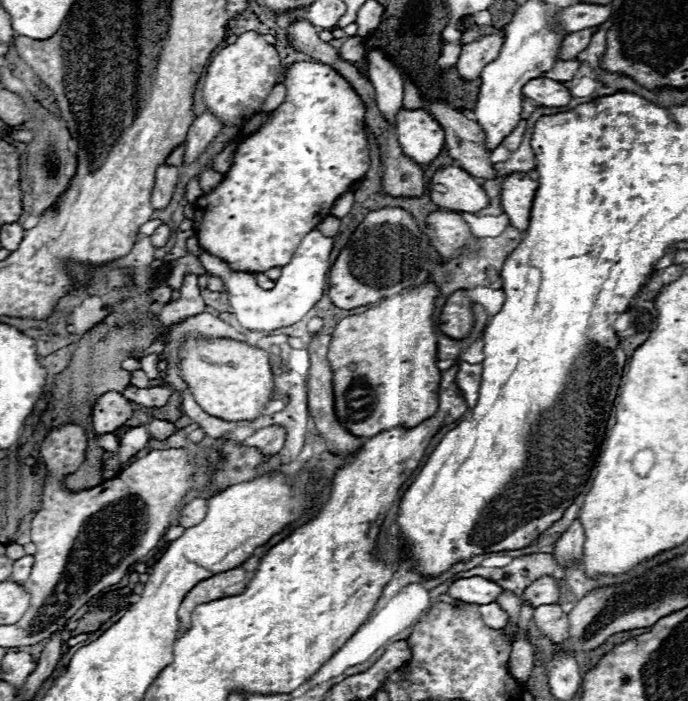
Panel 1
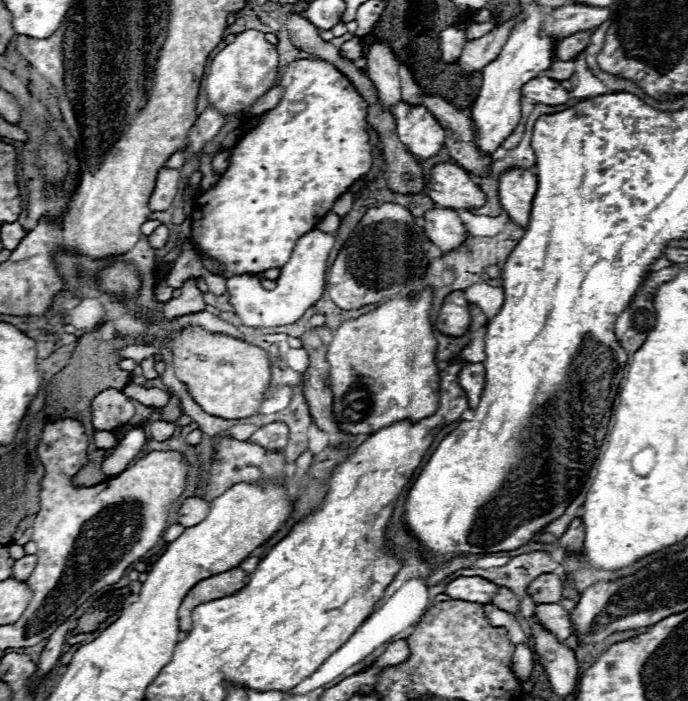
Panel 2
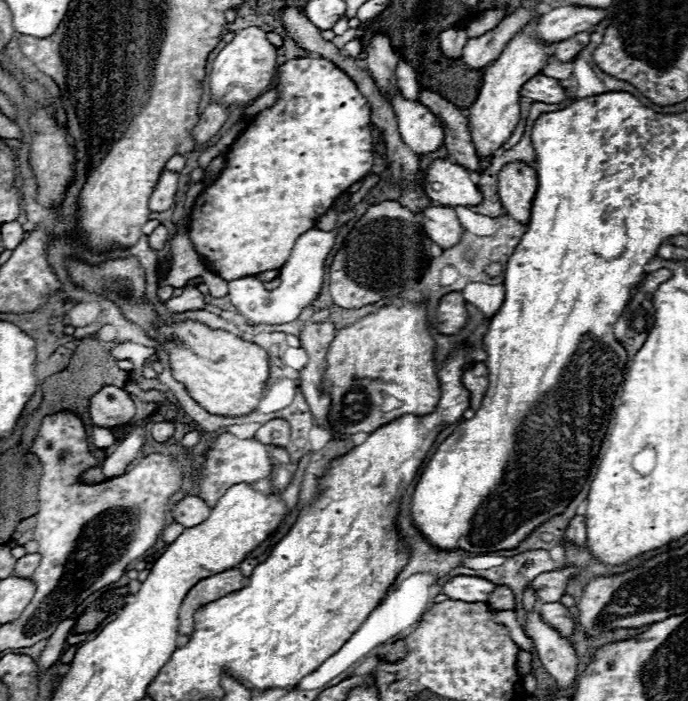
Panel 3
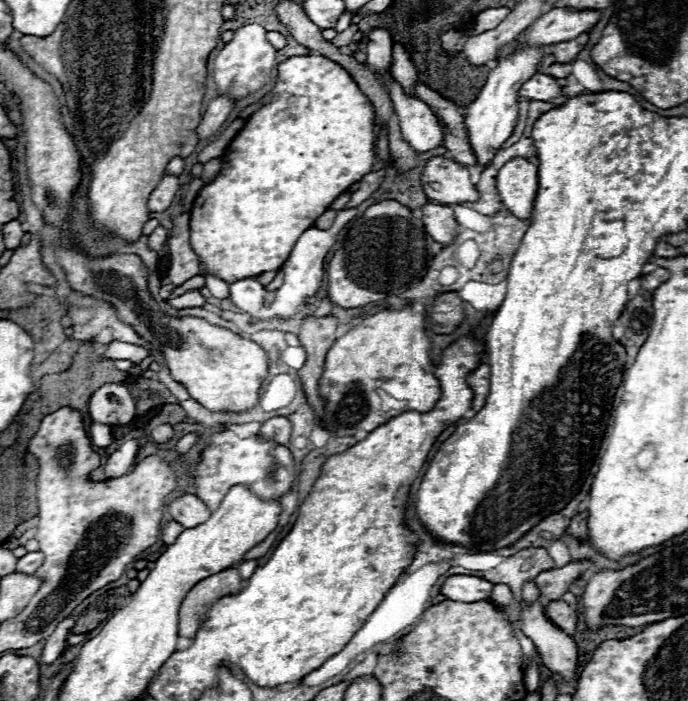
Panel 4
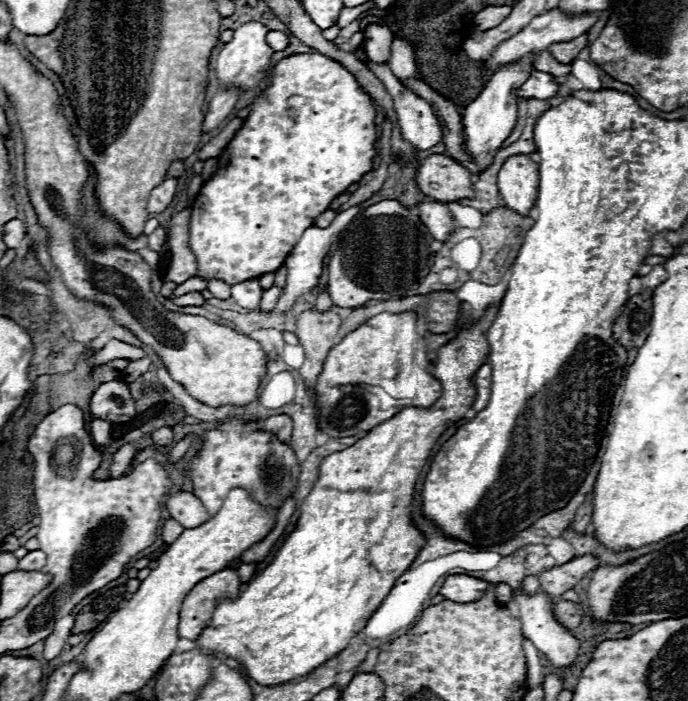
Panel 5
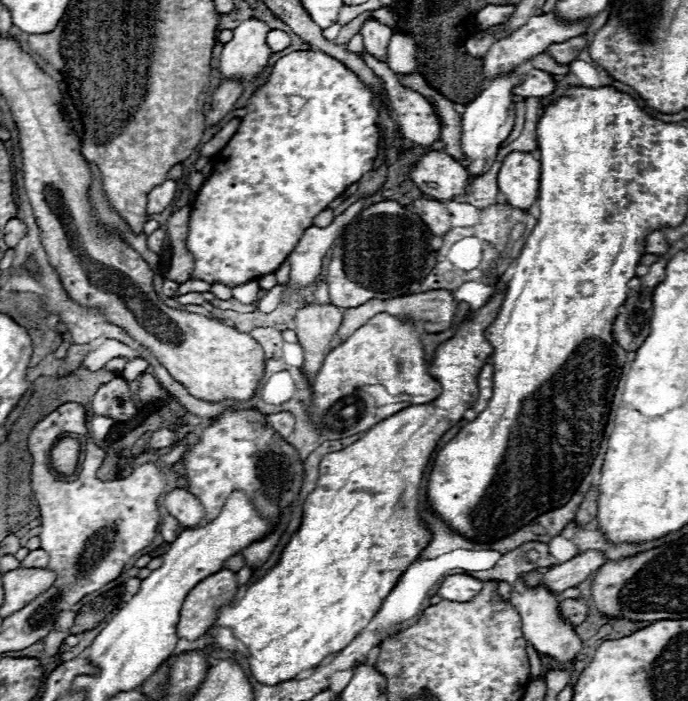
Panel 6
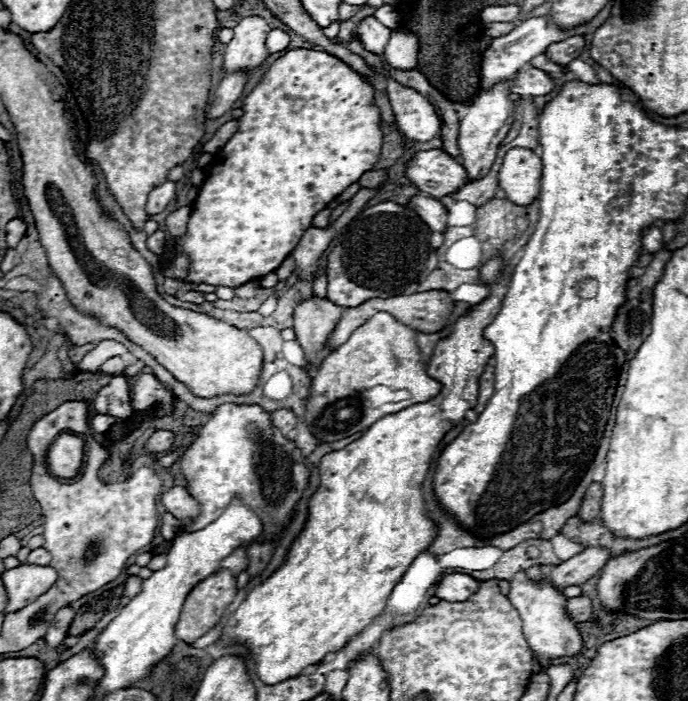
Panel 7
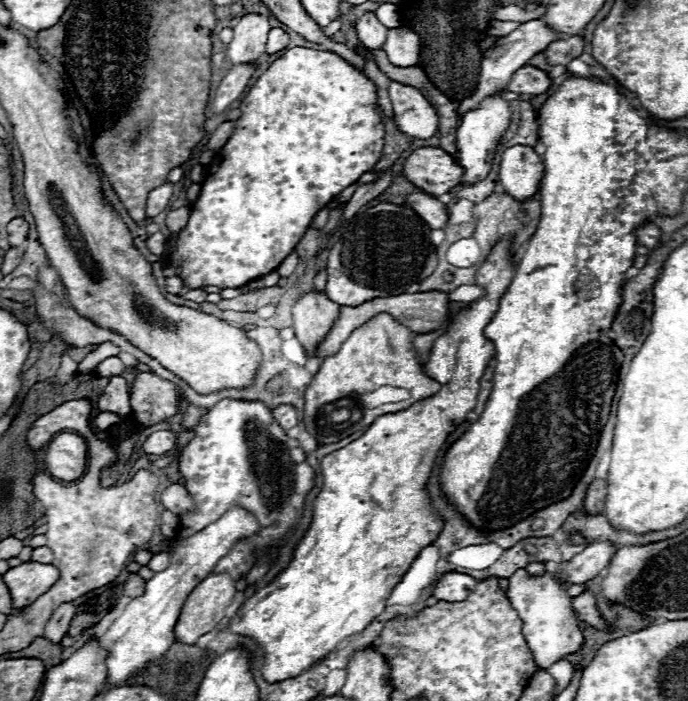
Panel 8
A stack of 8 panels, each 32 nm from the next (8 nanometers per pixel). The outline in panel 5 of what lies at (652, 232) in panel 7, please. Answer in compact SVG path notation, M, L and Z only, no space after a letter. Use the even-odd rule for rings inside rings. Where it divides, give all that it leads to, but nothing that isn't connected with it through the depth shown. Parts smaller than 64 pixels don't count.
M654 234L654 236L652 236L650 254L656 254L656 256L670 256L670 254L672 254L672 246L664 240L662 234Z

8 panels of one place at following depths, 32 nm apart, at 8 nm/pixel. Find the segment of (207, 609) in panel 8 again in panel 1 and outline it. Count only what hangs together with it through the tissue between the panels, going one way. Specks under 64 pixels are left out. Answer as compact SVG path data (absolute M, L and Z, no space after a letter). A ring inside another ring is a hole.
M232 568L228 572L214 574L202 582L198 582L180 604L180 610L178 610L180 626L184 630L190 626L190 614L198 604L212 602L216 598L224 598L224 596L232 596L232 594L240 594L246 588L246 584L252 580L252 576L254 576L252 572L246 572L242 568Z

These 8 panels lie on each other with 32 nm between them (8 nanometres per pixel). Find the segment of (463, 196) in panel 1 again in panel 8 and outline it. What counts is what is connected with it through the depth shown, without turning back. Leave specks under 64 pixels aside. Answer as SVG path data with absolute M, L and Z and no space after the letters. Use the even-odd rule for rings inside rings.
M416 148L404 164L404 176L426 194L446 194L458 186L464 170L442 148Z

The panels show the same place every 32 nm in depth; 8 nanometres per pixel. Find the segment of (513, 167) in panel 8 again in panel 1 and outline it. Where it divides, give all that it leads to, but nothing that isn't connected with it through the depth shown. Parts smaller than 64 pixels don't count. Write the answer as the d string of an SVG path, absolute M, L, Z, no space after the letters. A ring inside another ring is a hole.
M528 172L510 174L502 182L502 194L500 194L502 208L504 208L510 224L516 226L518 230L528 228L536 186L538 186L538 182L532 180Z

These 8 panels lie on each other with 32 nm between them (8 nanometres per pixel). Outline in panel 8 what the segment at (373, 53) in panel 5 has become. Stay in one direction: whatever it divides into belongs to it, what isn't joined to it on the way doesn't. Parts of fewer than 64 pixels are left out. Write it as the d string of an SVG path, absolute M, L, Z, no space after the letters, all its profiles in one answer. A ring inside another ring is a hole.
M366 12L358 18L356 32L358 32L358 38L364 42L364 46L368 46L370 50L376 50L376 48L384 46L388 28L384 24L380 24L380 20L376 18L374 12Z

